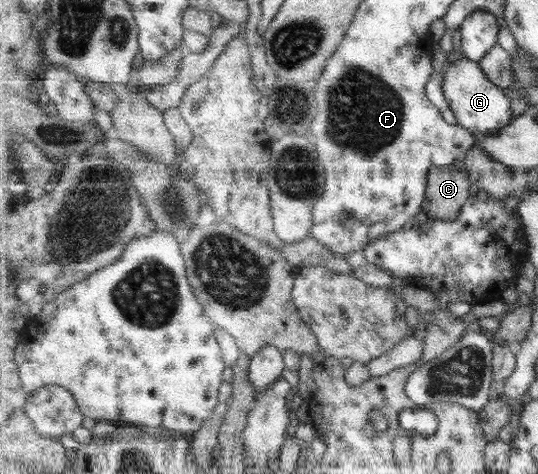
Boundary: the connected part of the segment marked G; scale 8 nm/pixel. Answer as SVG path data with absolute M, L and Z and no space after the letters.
M465 55L457 60L446 63L443 73L443 89L460 125L475 135L501 132L513 120L511 100L505 89L500 87L487 76L479 62L466 58Z

